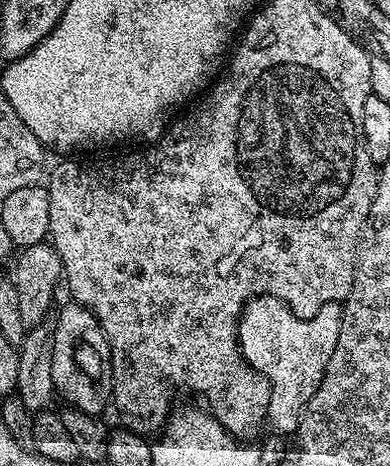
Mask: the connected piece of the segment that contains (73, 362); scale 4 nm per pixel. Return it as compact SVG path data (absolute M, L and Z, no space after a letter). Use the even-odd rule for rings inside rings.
M68 303L55 317L53 327L53 354L51 355L51 379L58 398L65 400L66 406L78 409L80 413L101 415L111 405L113 395L113 372L111 371L111 351L95 315L87 308L76 303Z

